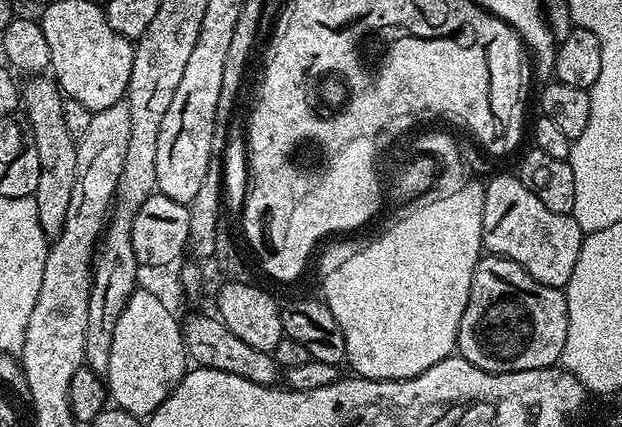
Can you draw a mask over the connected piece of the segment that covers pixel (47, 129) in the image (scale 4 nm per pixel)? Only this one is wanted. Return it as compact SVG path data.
M35 76L31 82L24 83L21 90L21 106L24 117L27 119L33 132L34 143L37 147L38 160L38 180L34 197L37 204L37 212L39 212L39 222L41 228L49 238L54 238L64 228L65 216L69 200L71 200L71 192L73 192L74 182L76 182L77 167L77 145L76 139L67 128L64 122L63 94L54 79L47 76Z

